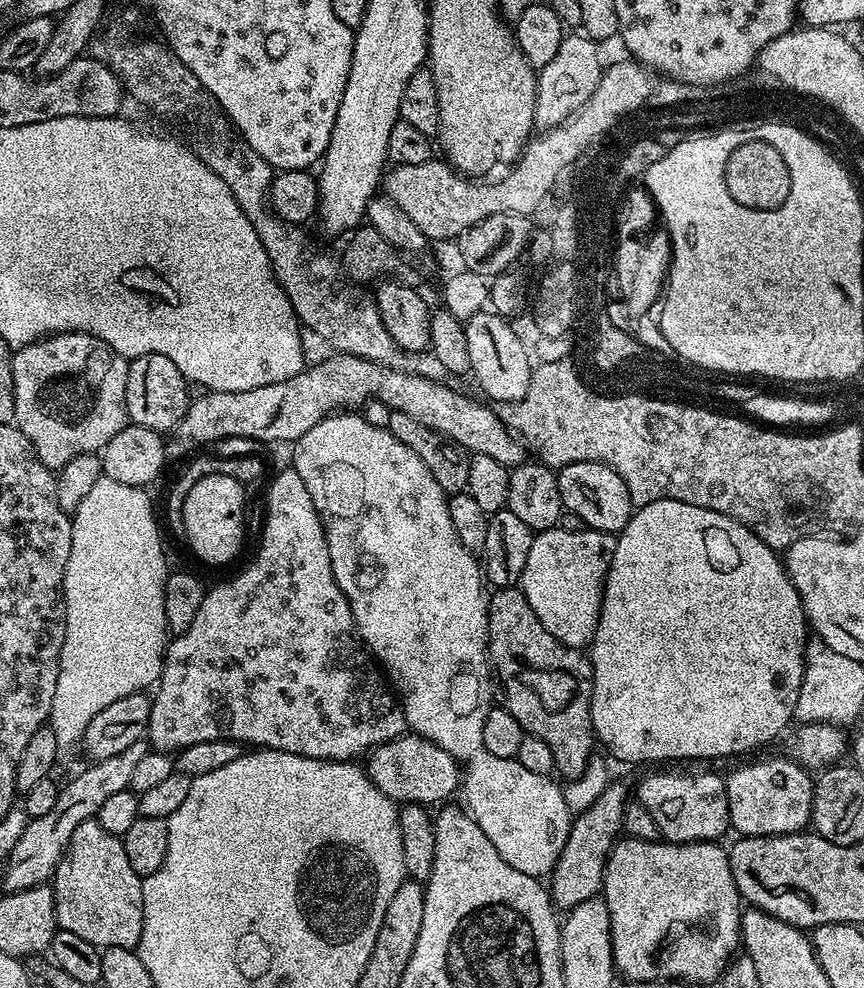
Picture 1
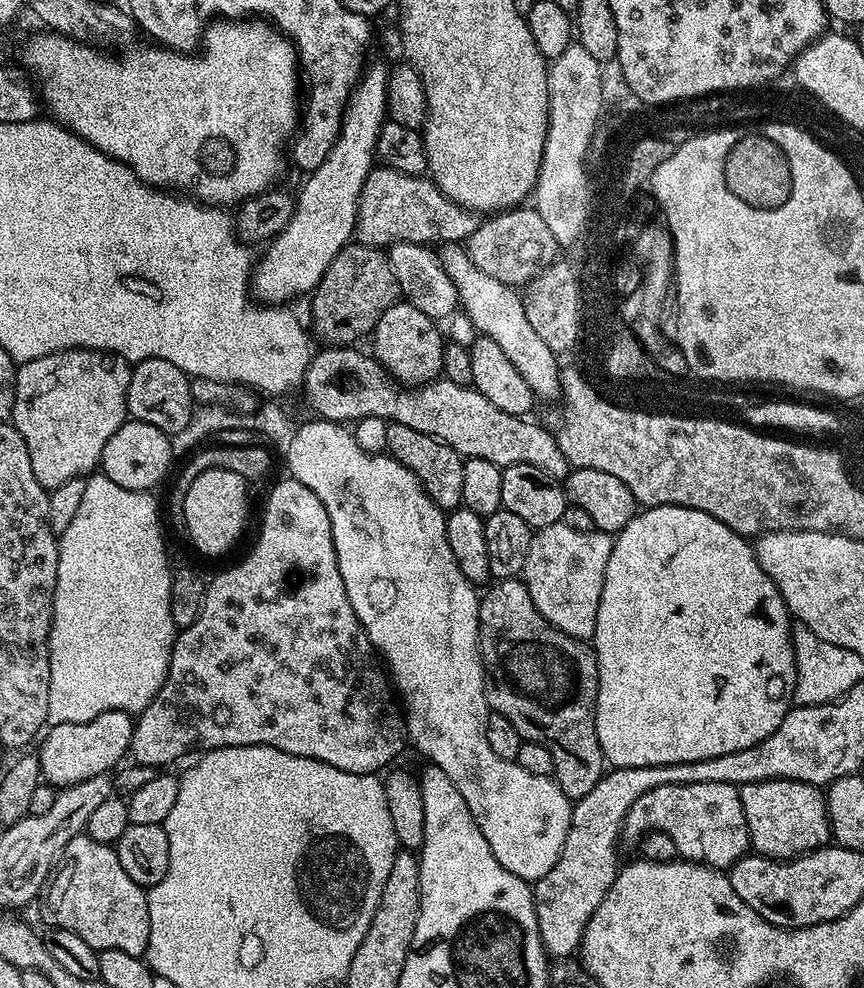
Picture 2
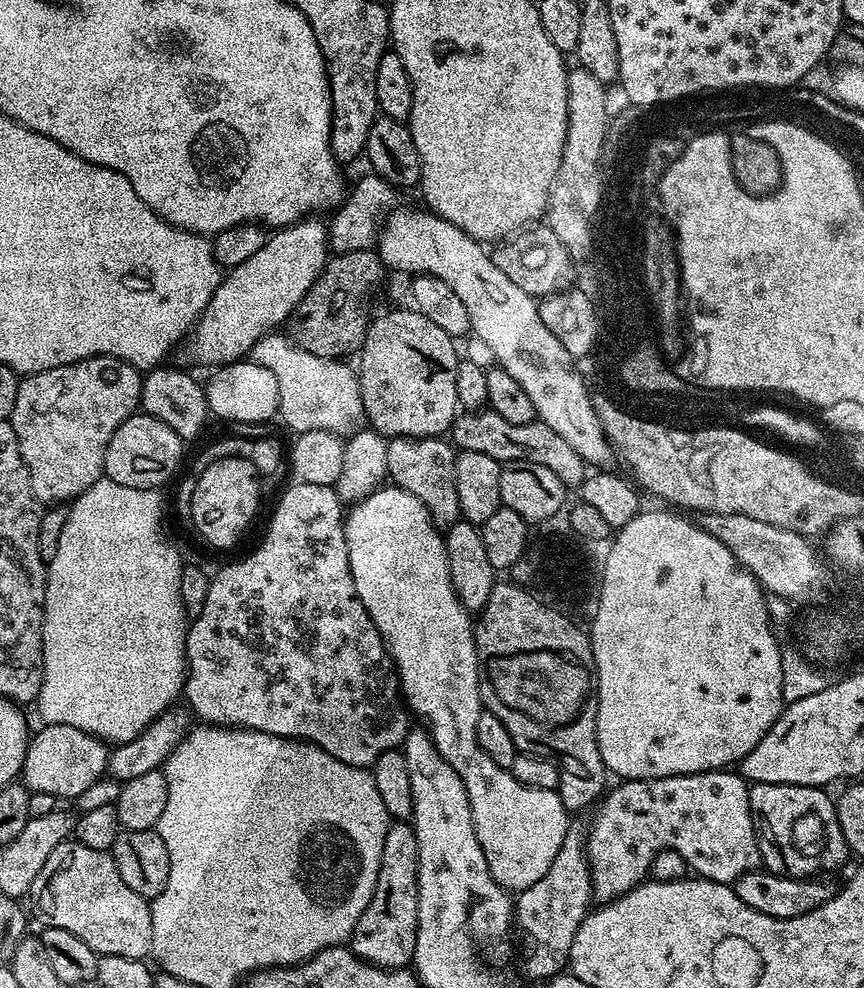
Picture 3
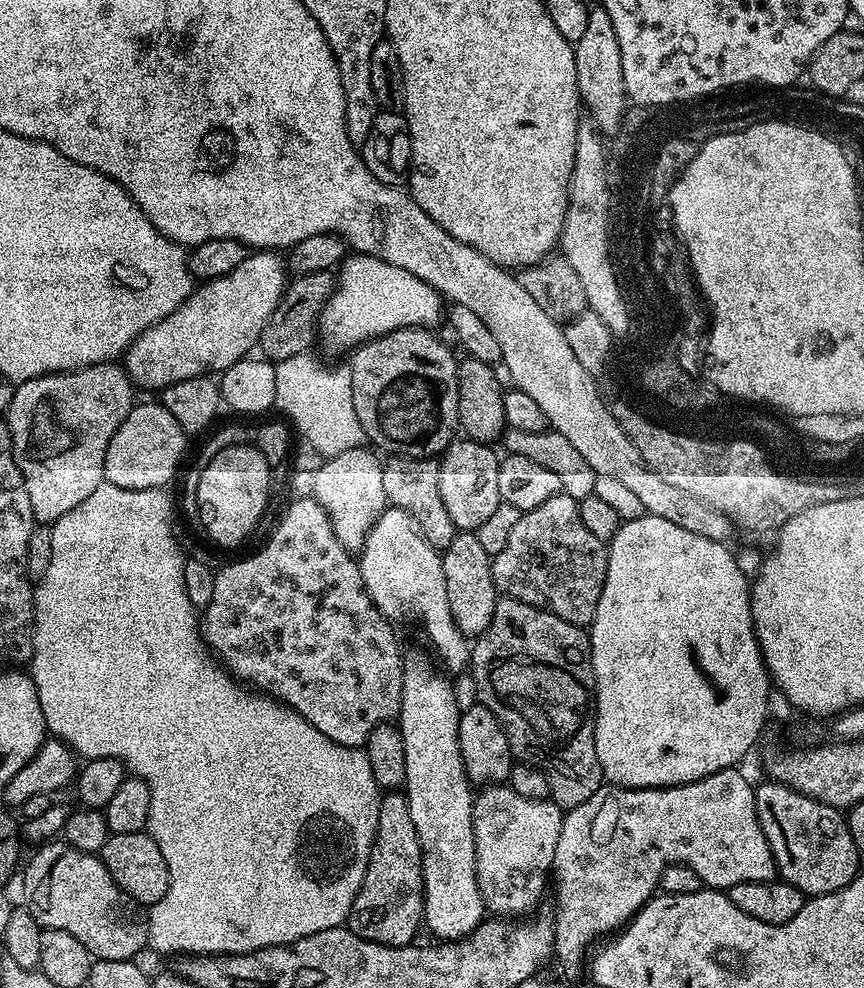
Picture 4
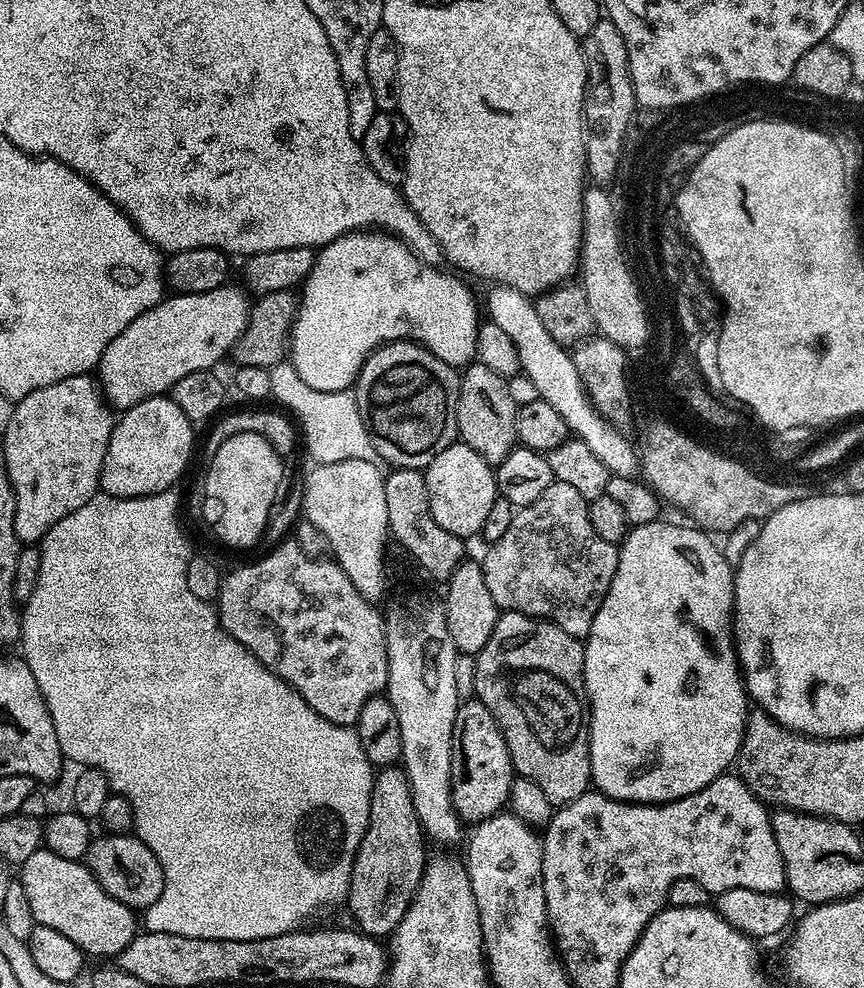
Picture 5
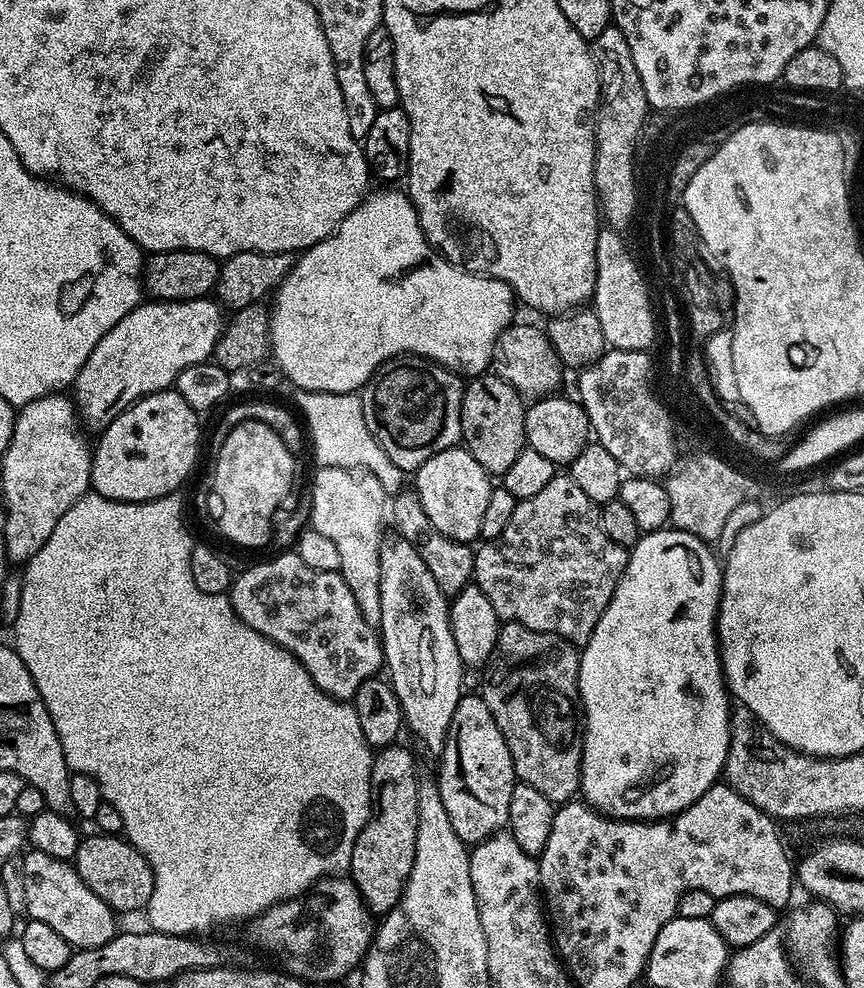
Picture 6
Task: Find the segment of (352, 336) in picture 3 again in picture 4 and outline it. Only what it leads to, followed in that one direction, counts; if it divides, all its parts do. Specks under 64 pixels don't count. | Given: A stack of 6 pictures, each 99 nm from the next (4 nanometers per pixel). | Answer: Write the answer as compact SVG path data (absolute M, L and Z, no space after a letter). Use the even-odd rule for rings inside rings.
M315 272L305 276L296 276L285 287L284 296L278 302L270 322L262 330L258 345L259 351L264 351L265 353L261 353L272 362L305 355L311 349L308 347L312 343L314 345L317 343L320 315L332 294L333 287L334 276L332 272Z

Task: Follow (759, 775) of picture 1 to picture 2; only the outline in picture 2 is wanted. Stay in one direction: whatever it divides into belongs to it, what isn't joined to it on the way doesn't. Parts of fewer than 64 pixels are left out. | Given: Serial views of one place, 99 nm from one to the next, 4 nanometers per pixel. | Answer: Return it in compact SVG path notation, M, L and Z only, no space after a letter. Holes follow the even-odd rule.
M763 780L757 784L741 784L739 789L748 823L748 838L759 855L768 856L771 860L790 860L803 856L805 852L815 852L829 843L832 827L828 824L828 802L817 785L797 780Z

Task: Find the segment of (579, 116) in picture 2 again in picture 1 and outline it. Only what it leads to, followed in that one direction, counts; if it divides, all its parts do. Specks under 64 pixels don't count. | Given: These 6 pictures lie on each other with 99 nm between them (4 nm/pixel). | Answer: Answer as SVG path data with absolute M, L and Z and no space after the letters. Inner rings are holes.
M583 34L565 35L562 46L558 46L558 54L554 54L551 62L546 62L546 66L539 69L536 78L537 121L545 120L545 125L555 126L571 119L590 94L594 94L600 68L597 41Z

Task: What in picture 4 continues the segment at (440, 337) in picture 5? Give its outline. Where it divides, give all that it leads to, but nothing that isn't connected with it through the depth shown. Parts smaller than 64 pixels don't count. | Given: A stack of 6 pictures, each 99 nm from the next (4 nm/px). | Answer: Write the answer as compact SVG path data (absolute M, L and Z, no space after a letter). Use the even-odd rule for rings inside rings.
M352 254L339 265L332 294L320 315L318 340L321 345L324 343L324 348L328 352L347 353L363 344L365 340L373 340L376 336L384 336L387 332L399 328L435 329L435 324L439 320L441 323L445 312L446 304L440 293L435 292L426 282L422 282L422 278L414 278L410 270L402 270L402 266L390 266L390 262L382 262L373 256Z

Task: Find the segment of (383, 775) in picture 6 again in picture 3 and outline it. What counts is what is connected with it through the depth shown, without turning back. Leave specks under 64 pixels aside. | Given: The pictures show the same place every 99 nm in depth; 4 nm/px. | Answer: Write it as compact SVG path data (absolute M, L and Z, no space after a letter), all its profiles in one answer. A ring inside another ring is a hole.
M408 822L389 823L386 843L382 846L382 862L378 866L378 882L370 898L370 906L354 926L350 947L358 958L379 968L408 968L416 949L418 934L418 842L416 831Z

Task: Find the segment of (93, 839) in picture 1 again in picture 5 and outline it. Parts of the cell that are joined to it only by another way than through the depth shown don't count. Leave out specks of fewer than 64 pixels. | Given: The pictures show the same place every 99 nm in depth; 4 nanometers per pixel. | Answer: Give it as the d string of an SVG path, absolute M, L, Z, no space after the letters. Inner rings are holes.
M41 846L19 865L18 879L26 890L36 923L50 926L50 930L58 930L58 934L66 934L66 938L70 938L70 942L74 942L74 946L78 946L89 957L119 957L120 952L126 950L126 946L130 946L138 934L137 913L118 902L118 898L110 898L110 894L102 890L88 869L87 863L58 858L58 854Z

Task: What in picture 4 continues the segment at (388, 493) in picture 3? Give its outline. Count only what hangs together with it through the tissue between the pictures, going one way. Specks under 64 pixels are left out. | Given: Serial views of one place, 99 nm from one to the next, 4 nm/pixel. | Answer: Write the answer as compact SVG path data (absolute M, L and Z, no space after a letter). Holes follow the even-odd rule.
M385 508L374 522L374 526L368 531L364 539L364 546L358 553L358 563L364 589L370 594L377 610L387 620L399 622L405 620L408 624L417 624L424 631L426 639L432 643L436 656L449 668L447 671L460 672L469 667L470 644L464 635L458 630L454 618L450 614L450 602L446 599L446 574L442 574L441 553L426 542L426 538L420 532L420 527L408 515L404 508ZM504 784L484 786L475 793L472 801L472 825L474 826L474 854L476 877L485 909L500 918L520 918L540 900L544 883L549 883L554 850L558 847L558 834L562 834L564 812L557 804L547 800L522 798L513 788Z

